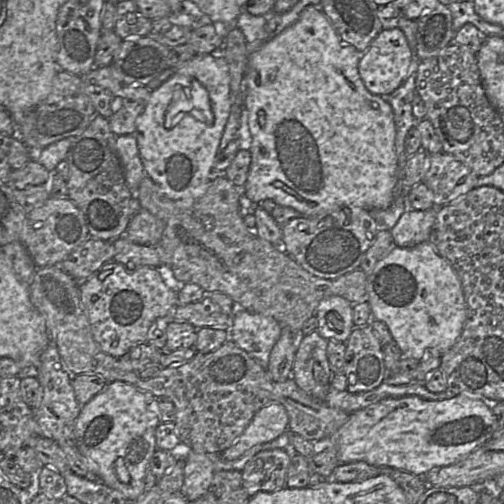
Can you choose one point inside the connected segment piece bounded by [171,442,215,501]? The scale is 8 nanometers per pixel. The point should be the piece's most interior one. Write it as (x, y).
(198, 467)

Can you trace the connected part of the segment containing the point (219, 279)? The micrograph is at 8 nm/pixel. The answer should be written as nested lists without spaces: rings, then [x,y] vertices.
[[[224,174],[212,177],[206,192],[198,199],[171,200],[153,180],[145,176],[138,187],[135,198],[139,208],[146,209],[166,222],[158,252],[162,265],[171,268],[174,277],[182,283],[195,283],[207,292],[220,291],[232,298],[238,308],[273,317],[282,327],[301,332],[304,323],[314,314],[319,302],[329,296],[340,296],[353,305],[367,301],[367,274],[355,269],[336,279],[325,279],[312,275],[294,261],[282,247],[258,237],[249,229],[240,213],[243,188],[235,186]]]

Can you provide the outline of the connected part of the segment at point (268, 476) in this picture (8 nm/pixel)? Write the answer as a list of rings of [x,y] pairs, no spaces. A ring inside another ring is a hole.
[[[285,449],[258,452],[241,471],[242,487],[249,497],[259,491],[273,492],[286,487],[290,462],[291,456]]]

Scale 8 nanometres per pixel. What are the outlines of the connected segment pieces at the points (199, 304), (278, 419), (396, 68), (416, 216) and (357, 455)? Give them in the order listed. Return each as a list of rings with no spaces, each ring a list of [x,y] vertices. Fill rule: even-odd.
[[[207,296],[196,302],[178,304],[170,315],[170,319],[187,321],[196,328],[211,326],[231,328],[231,317]]]
[[[269,403],[253,416],[242,434],[219,454],[224,460],[235,460],[257,444],[270,442],[288,430],[289,418],[282,404]]]
[[[398,27],[382,29],[362,53],[358,65],[359,75],[370,93],[379,96],[390,95],[407,79],[412,60],[413,51],[403,31]]]
[[[409,208],[399,218],[396,225],[389,230],[398,247],[413,247],[429,240],[435,223],[438,208],[415,210]]]
[[[458,394],[445,400],[425,400],[419,396],[386,398],[350,413],[348,421],[337,431],[333,445],[339,463],[364,461],[375,467],[390,467],[418,477],[430,470],[455,464],[498,433],[498,421],[492,409],[481,399]]]

